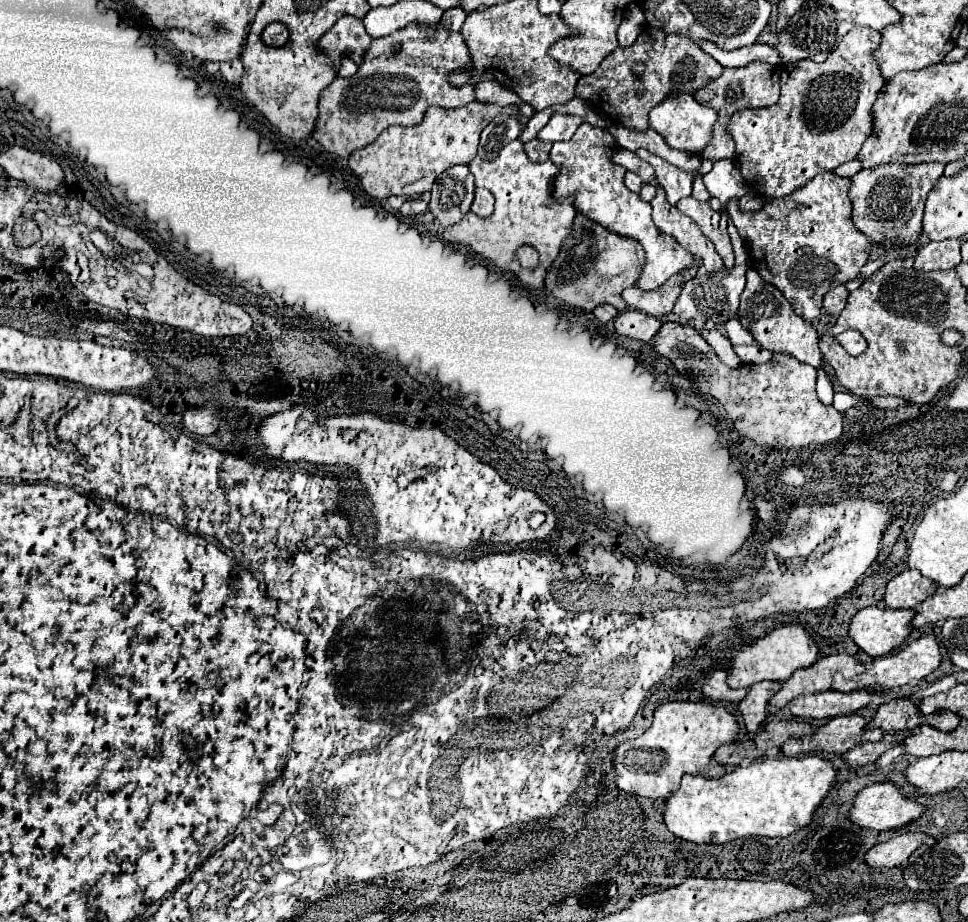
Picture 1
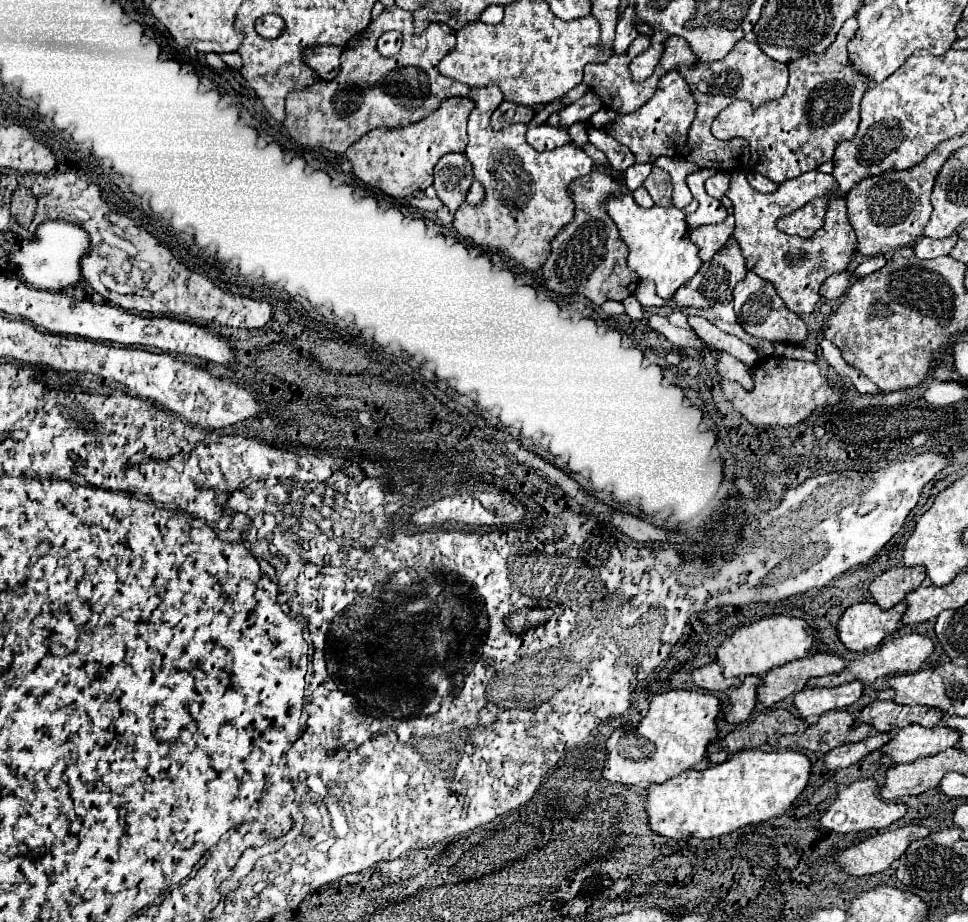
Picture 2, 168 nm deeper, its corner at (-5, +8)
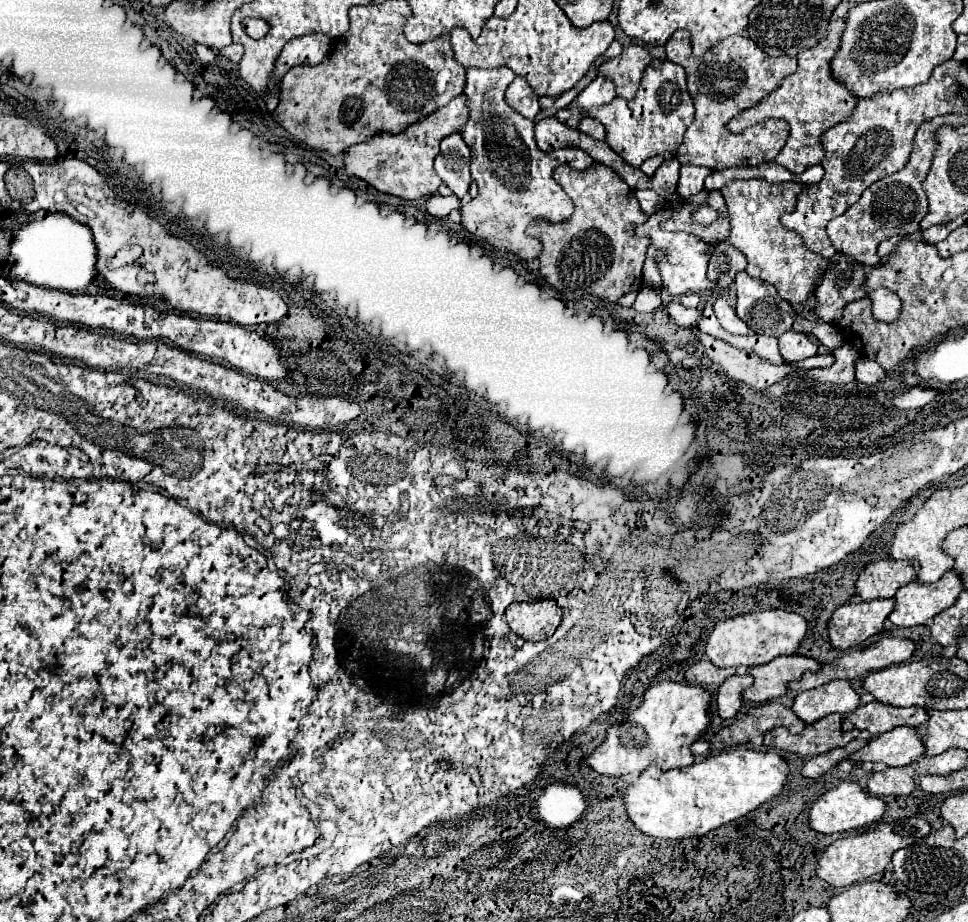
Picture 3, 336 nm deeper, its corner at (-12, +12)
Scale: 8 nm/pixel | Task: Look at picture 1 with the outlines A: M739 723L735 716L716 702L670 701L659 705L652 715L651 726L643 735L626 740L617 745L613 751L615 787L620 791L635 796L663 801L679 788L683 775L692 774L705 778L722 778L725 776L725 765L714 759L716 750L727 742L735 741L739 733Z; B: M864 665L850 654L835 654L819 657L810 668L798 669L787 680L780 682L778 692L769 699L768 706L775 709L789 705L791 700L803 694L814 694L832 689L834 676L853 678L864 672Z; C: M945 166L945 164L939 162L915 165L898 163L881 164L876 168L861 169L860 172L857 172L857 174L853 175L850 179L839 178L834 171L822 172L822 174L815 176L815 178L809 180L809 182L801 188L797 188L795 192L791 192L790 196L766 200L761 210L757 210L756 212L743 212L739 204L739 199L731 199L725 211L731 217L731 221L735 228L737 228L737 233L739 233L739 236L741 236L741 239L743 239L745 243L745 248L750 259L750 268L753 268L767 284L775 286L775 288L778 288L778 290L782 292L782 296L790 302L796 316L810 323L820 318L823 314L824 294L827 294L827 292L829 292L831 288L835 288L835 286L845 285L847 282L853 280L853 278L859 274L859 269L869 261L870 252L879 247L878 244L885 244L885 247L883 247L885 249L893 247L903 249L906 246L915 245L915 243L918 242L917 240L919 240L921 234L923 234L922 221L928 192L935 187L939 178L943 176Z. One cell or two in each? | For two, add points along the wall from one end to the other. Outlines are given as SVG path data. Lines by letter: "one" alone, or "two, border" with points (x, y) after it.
A: one
B: one
C: two, border (850, 179), (847, 190), (851, 203), (850, 218), (852, 223), (874, 248)

